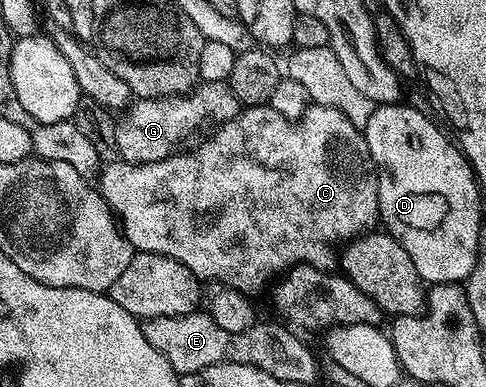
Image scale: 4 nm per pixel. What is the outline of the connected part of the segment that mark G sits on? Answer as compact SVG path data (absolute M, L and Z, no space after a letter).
M201 82L182 96L163 96L161 100L137 99L124 114L124 121L120 120L116 125L119 159L128 164L162 162L167 156L175 156L185 146L191 145L191 140L199 132L207 133L230 122L241 110L239 98L232 93L227 83L218 82Z

